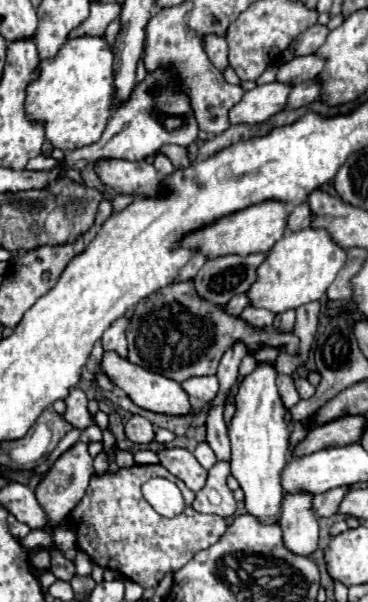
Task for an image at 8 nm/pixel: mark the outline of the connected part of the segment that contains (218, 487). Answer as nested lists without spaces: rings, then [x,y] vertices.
[[[218,461],[208,471],[208,481],[204,489],[196,493],[196,499],[192,507],[198,513],[214,513],[220,517],[232,517],[236,511],[236,501],[232,497],[232,491],[226,485],[226,477],[230,475],[230,463]]]

